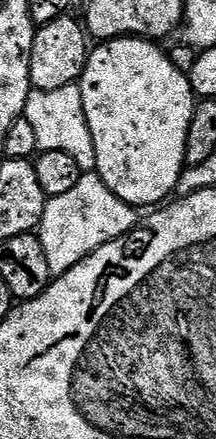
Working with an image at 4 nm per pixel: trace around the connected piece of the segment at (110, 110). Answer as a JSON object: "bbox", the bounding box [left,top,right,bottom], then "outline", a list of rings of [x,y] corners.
{"bbox":[78,37,197,209],"outline":[[[128,37],[108,39],[96,47],[99,48],[88,54],[83,75],[78,81],[89,133],[93,137],[95,171],[101,181],[121,197],[121,201],[136,209],[154,208],[176,194],[187,161],[187,138],[197,97],[191,91],[191,82],[177,65],[173,65],[170,54],[162,51],[158,42]]]}

